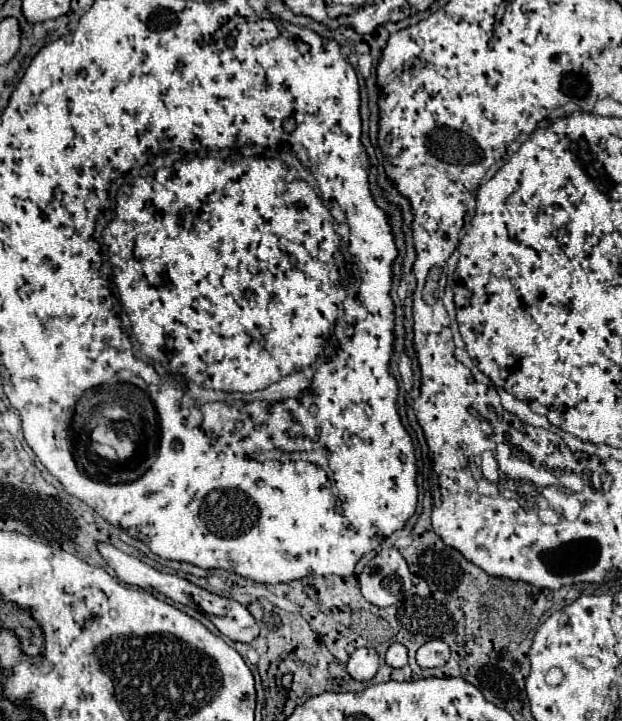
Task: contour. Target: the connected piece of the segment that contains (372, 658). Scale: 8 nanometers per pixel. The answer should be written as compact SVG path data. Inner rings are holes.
M359 648L349 656L347 672L353 680L371 680L379 670L379 656L373 648Z

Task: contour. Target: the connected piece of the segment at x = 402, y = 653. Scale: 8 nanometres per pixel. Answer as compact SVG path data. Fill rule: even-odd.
M391 644L385 654L385 662L391 668L403 668L407 664L407 648L403 644Z

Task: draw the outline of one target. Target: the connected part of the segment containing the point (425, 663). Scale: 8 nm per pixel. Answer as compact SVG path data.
M431 640L417 650L417 664L421 668L437 668L449 660L449 646L441 640Z

